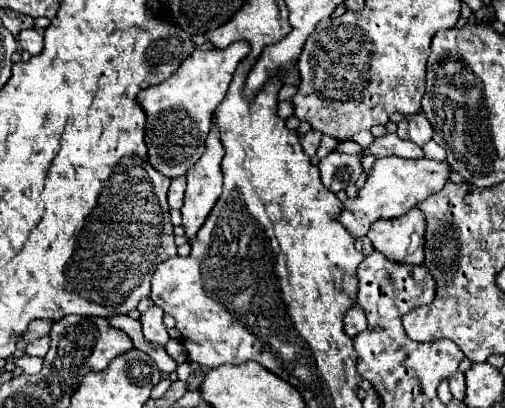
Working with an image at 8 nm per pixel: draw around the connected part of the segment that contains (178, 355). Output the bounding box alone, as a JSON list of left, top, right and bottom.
[165,339,187,363]

